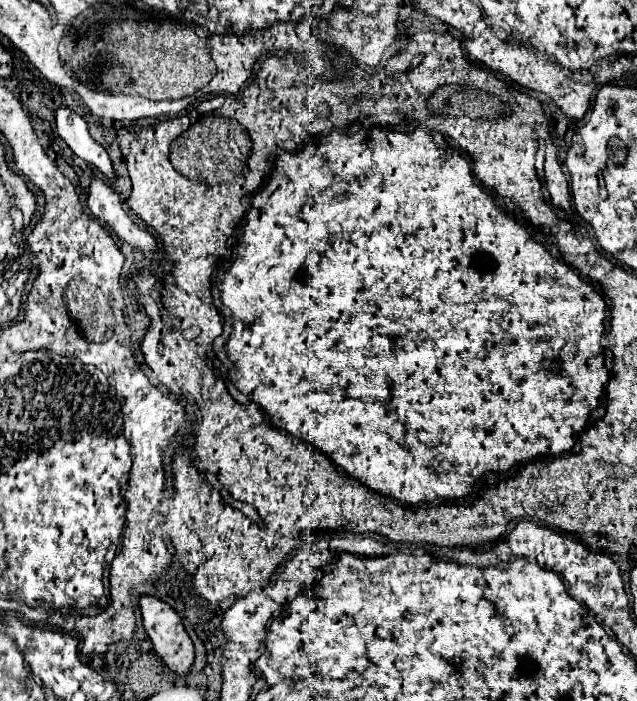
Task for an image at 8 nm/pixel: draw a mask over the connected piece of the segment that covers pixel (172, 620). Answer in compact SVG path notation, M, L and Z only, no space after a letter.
M152 596L140 598L140 610L146 634L150 636L154 650L164 664L180 676L190 674L190 666L194 662L194 644L186 634L178 612Z

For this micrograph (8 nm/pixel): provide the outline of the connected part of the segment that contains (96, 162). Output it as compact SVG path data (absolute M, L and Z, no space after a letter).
M58 108L56 110L56 126L58 126L58 134L60 138L72 148L72 152L86 160L98 174L102 174L102 178L106 182L114 182L116 180L116 172L112 168L112 162L104 150L104 146L100 146L86 128L86 122L72 110L68 108Z

